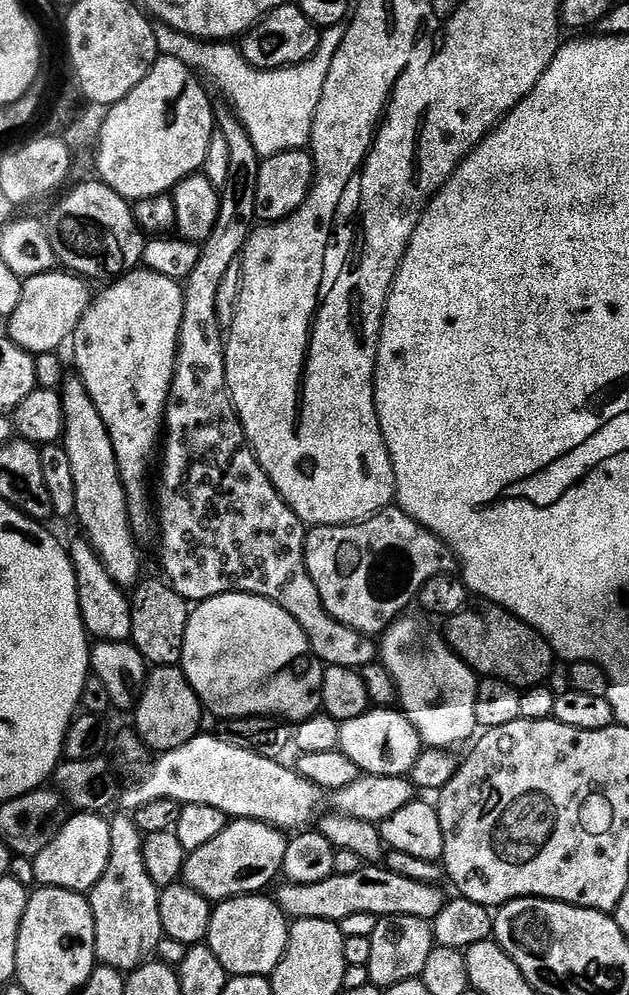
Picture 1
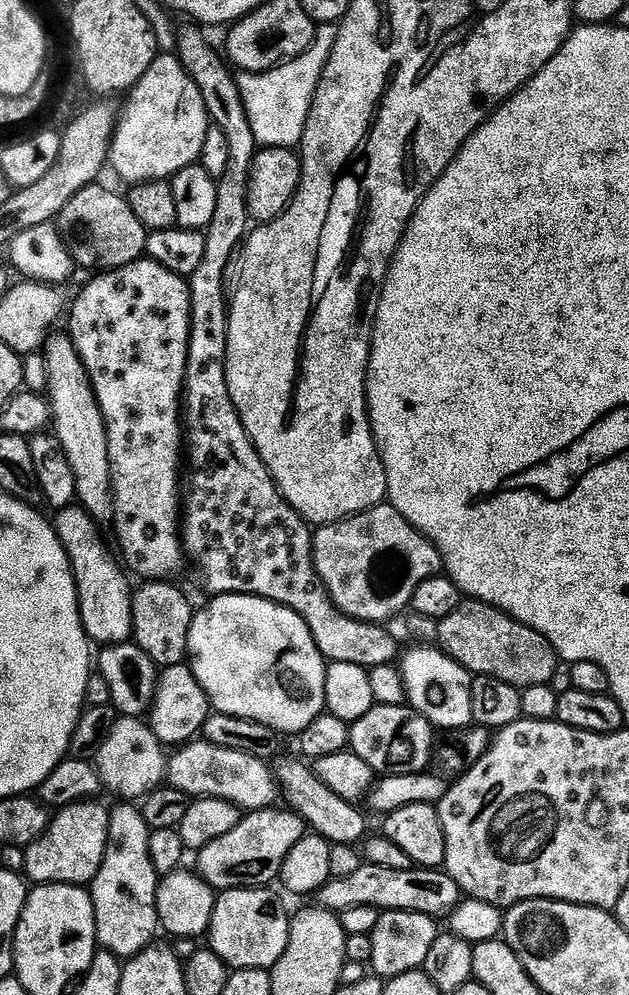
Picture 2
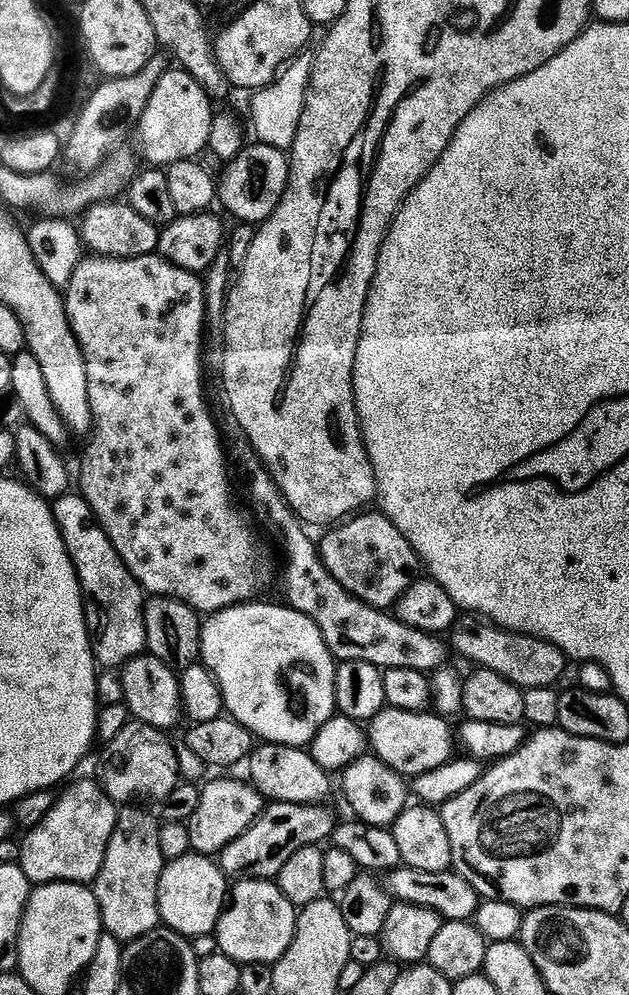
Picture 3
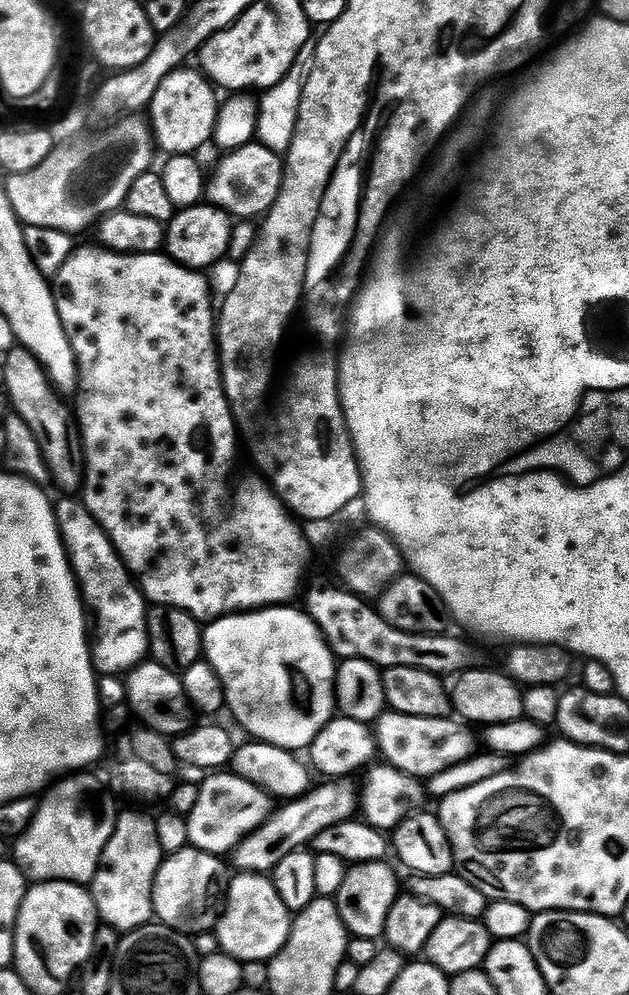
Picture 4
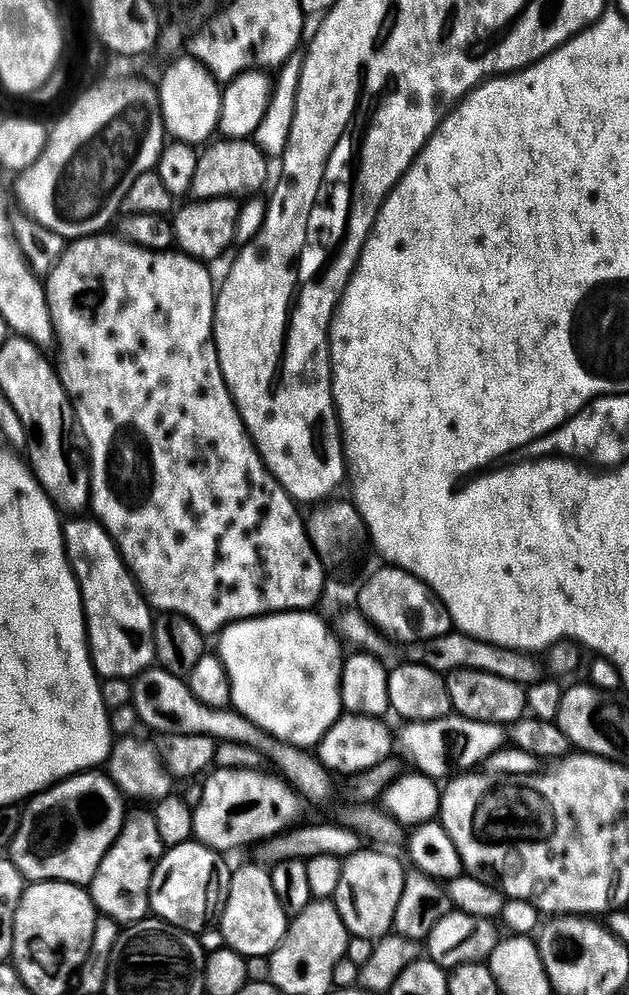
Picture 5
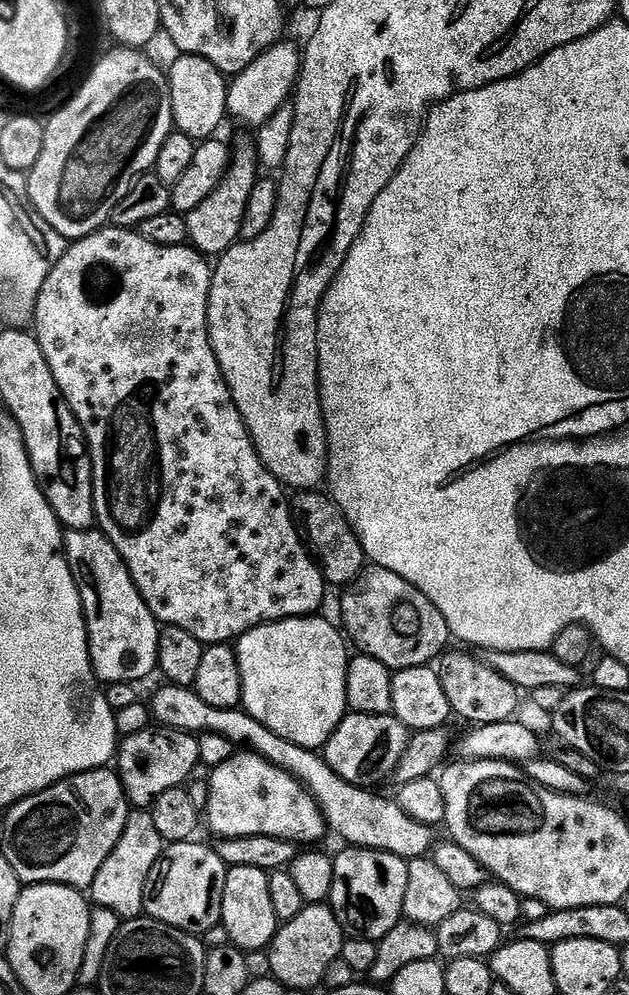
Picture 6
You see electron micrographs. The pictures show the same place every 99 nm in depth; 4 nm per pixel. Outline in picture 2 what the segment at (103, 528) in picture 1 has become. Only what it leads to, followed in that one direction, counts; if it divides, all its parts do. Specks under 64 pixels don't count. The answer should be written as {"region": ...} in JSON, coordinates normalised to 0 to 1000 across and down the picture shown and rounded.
{"region":[[[86,337],[75,339],[67,351],[76,373],[73,401],[81,411],[79,426],[87,438],[95,441],[105,460],[111,460],[111,468],[121,481],[121,503],[153,524],[165,525],[178,515],[178,477],[162,412],[156,408],[140,373],[113,337]]]}

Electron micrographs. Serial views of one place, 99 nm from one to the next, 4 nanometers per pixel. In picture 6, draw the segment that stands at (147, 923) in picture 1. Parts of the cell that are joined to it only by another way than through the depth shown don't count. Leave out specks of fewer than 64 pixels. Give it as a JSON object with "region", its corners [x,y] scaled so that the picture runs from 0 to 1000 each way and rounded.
{"region":[[[205,815],[194,842],[188,842],[188,850],[181,850],[175,862],[162,866],[162,874],[156,874],[149,882],[143,893],[145,908],[154,913],[181,915],[181,919],[188,919],[192,926],[218,924],[229,916],[232,886],[262,851],[258,838],[251,838],[250,832],[245,831],[240,815]]]}

